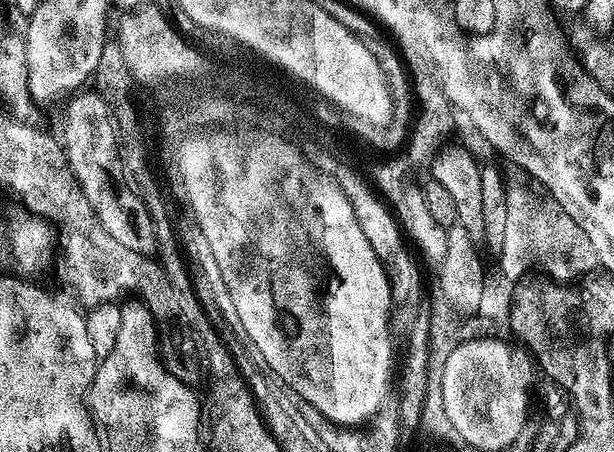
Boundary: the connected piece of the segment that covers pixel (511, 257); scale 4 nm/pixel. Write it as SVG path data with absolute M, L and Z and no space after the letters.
M531 180L525 183L525 186L507 187L506 222L500 234L501 272L515 280L523 279L529 272L539 272L559 284L572 284L593 273L598 263L594 244L590 244L586 232L562 212L562 204L547 194L543 186Z

